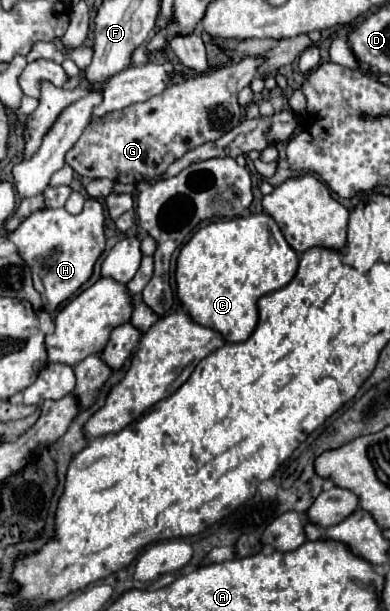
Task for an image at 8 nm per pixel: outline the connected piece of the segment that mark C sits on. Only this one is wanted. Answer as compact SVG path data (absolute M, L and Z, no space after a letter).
M251 214L247 218L231 218L231 220L217 220L201 230L197 230L191 240L181 248L177 256L177 294L187 308L189 316L201 324L215 328L223 334L227 342L245 342L257 322L259 322L259 308L257 300L269 292L275 292L287 286L293 276L297 274L299 256L283 238L277 222L269 214Z

